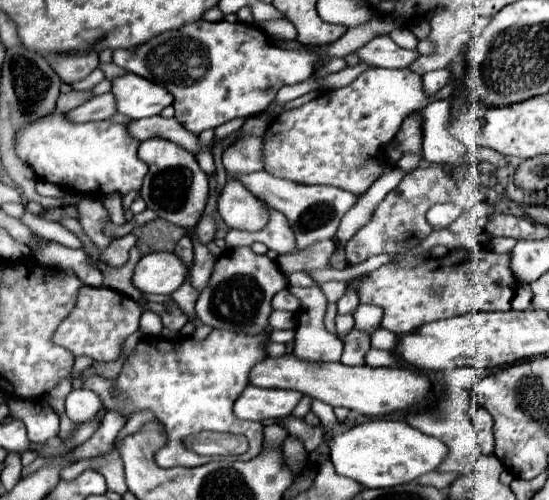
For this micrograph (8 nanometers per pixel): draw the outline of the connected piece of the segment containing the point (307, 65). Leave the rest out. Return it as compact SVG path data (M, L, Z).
M197 20L191 24L183 24L177 30L163 32L149 42L135 46L135 48L119 48L113 50L113 62L127 72L133 72L141 78L147 78L155 84L161 84L173 94L173 108L175 108L175 120L189 132L201 134L203 130L217 128L237 116L255 116L261 114L269 102L275 100L279 88L283 84L297 84L307 80L313 74L313 64L321 56L309 54L305 50L281 50L273 42L269 44L269 38L263 30L257 26L241 24L241 22L205 22Z

